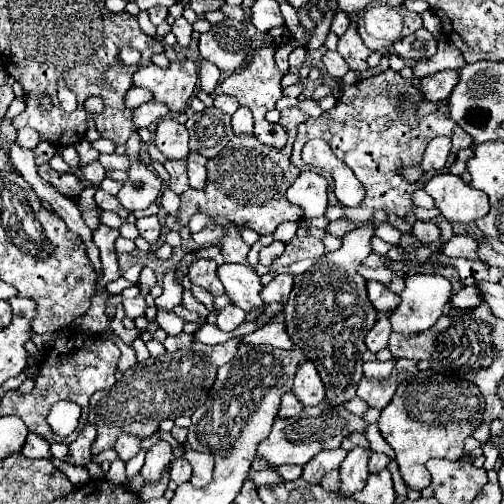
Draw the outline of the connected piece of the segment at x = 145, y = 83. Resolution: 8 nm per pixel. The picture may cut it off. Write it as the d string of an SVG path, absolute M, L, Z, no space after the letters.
M176 60L168 68L154 64L140 68L132 80L134 86L150 90L154 100L166 104L170 112L182 112L194 92L198 70L192 60Z

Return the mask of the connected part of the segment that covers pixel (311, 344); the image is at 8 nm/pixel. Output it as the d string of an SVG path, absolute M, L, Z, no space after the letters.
M374 224L360 226L342 238L342 248L326 252L320 264L294 278L294 288L288 298L286 328L296 346L316 362L316 370L326 386L324 402L328 406L342 406L356 396L358 382L362 380L362 354L366 352L364 338L374 326L378 312L366 298L366 280L358 274L358 266L372 252L370 238Z

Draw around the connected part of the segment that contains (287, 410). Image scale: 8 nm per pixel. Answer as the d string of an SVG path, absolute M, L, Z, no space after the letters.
M286 392L284 396L282 396L282 406L280 406L280 412L278 412L278 416L280 418L288 418L288 416L296 416L300 410L302 410L304 406L302 406L302 402L292 394L292 392Z

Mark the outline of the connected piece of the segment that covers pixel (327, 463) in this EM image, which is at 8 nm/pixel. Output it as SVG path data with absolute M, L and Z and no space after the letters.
M344 448L318 452L318 454L304 466L302 478L304 478L306 482L318 484L324 474L328 474L328 472L334 470L334 468L340 468L340 464L342 464L342 460L346 458L346 454L348 454L348 452L346 452Z

